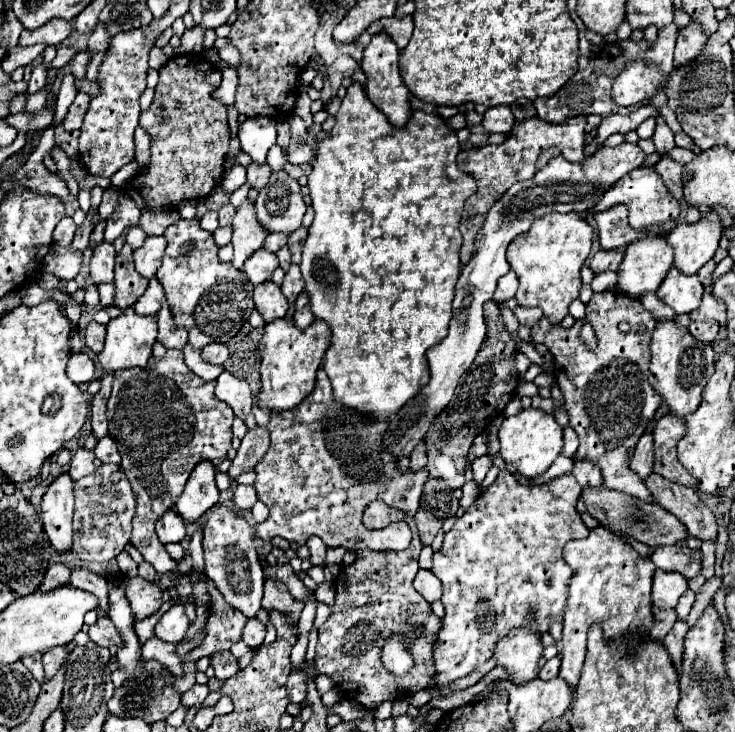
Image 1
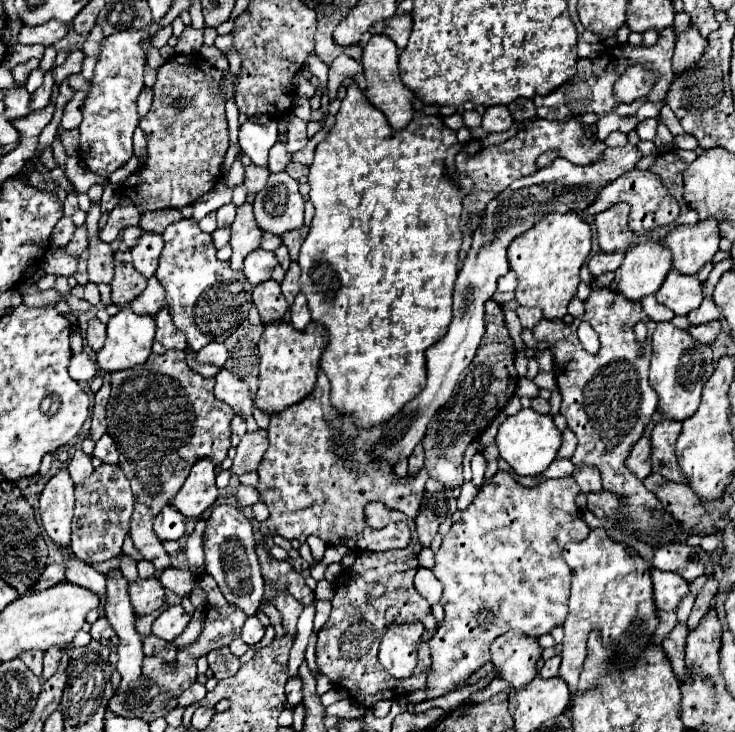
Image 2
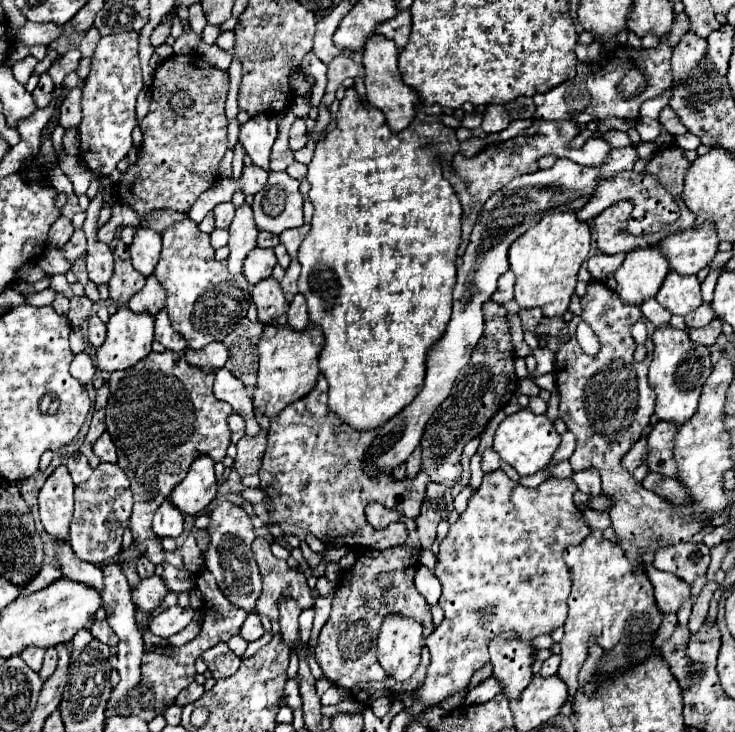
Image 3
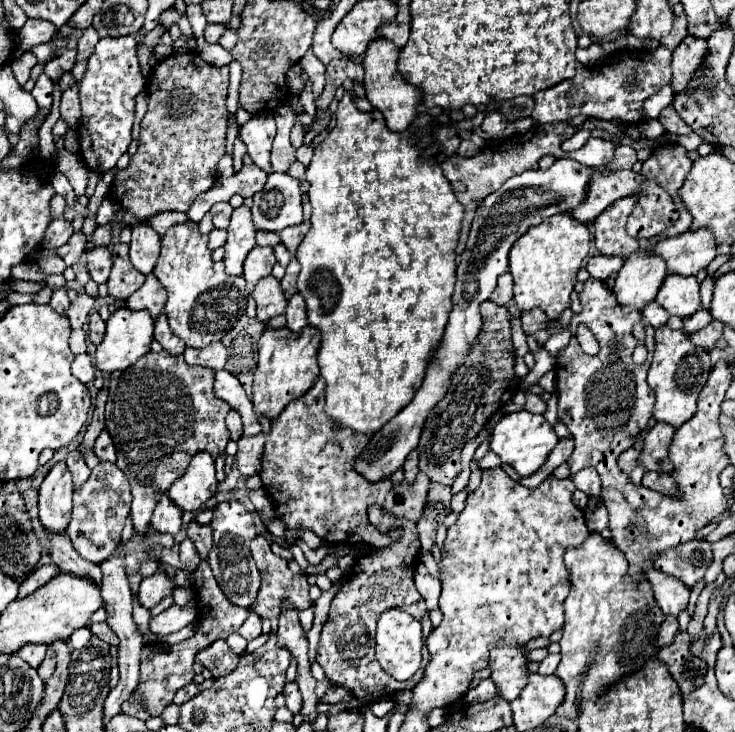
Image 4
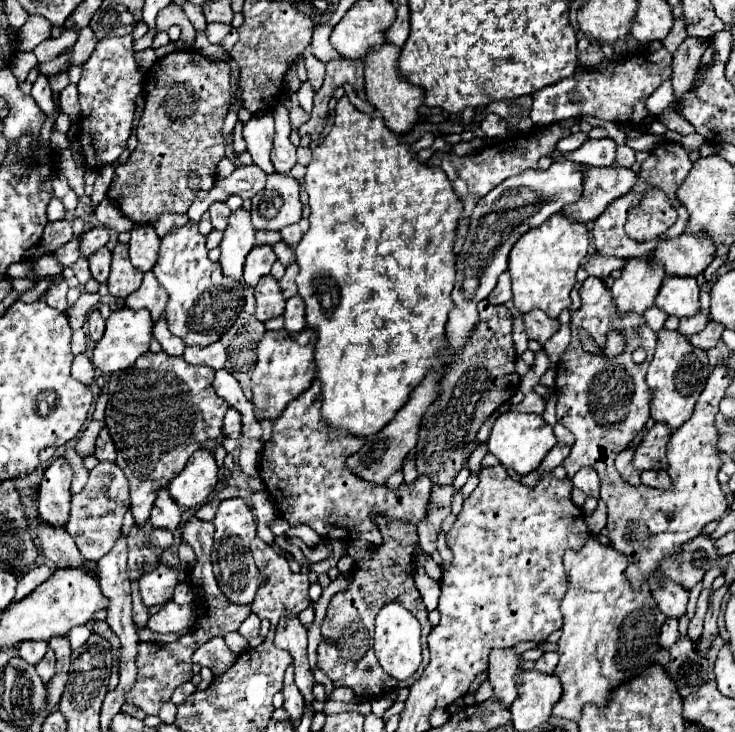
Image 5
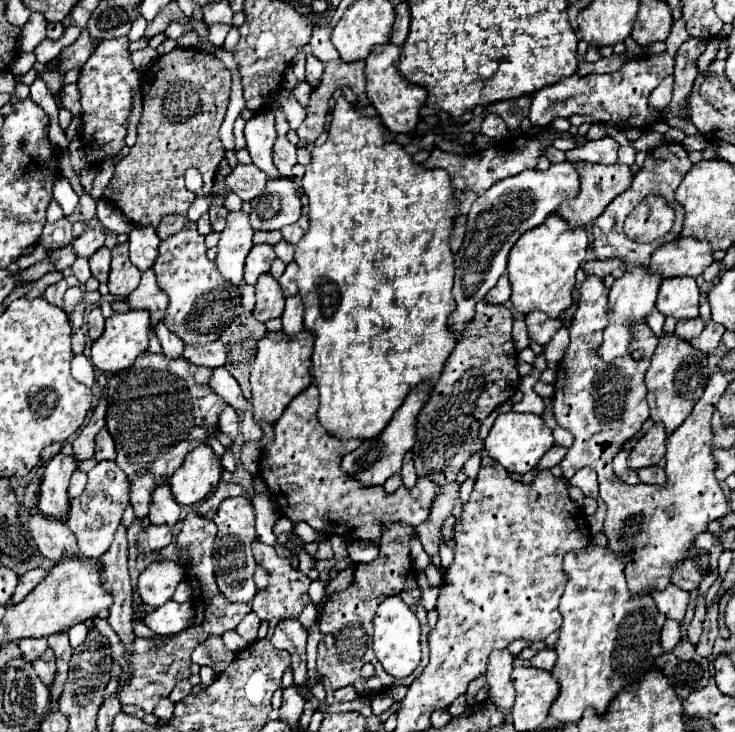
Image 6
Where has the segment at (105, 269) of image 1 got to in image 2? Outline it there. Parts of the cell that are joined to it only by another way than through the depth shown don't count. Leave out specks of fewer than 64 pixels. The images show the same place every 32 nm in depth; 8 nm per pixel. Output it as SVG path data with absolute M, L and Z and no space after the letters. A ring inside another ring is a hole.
M100 202L91 204L84 223L89 237L87 270L90 282L108 284L108 282L112 282L112 276L114 276L114 250L110 244L104 244L99 240L98 221L100 217Z

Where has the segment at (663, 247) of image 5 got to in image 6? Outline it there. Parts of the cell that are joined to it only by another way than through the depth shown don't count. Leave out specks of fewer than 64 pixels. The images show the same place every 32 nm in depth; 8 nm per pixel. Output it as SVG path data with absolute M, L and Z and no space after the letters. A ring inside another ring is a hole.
M680 236L656 248L650 270L660 272L664 278L674 276L700 276L712 264L712 246L708 240L692 240L690 236Z

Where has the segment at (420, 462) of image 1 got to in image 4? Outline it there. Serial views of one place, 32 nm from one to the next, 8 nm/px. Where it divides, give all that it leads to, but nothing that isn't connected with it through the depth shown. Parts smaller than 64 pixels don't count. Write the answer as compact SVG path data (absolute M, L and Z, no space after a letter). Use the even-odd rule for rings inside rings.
M412 450L410 456L404 462L404 474L406 474L408 482L412 482L416 478L416 474L418 474L418 456L420 456L418 450Z

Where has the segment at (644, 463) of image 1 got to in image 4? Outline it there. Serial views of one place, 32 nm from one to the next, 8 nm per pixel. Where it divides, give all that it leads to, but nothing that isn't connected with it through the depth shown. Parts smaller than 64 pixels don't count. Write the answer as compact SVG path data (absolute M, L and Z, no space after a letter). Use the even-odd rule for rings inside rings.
M636 440L636 444L618 458L618 464L620 464L622 472L626 472L634 484L640 484L640 480L642 480L642 476L644 476L644 472L646 472L646 470L640 470L638 464L636 464L642 446L644 446L642 440Z

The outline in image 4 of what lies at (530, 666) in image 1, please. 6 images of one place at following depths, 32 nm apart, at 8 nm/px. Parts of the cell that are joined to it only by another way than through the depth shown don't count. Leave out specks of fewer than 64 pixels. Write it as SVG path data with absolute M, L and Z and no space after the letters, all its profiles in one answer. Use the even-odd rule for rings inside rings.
M502 644L490 648L492 680L498 686L498 694L512 702L528 680L528 658L524 644Z

